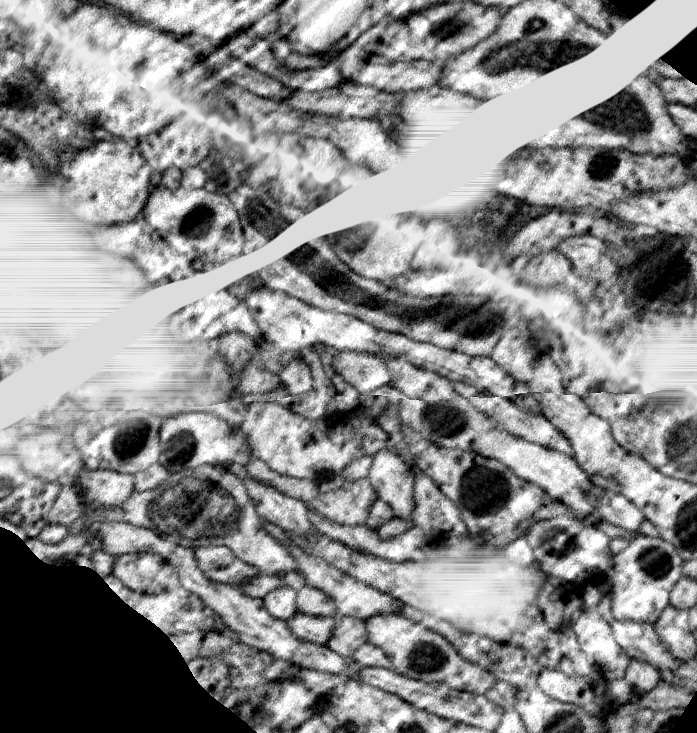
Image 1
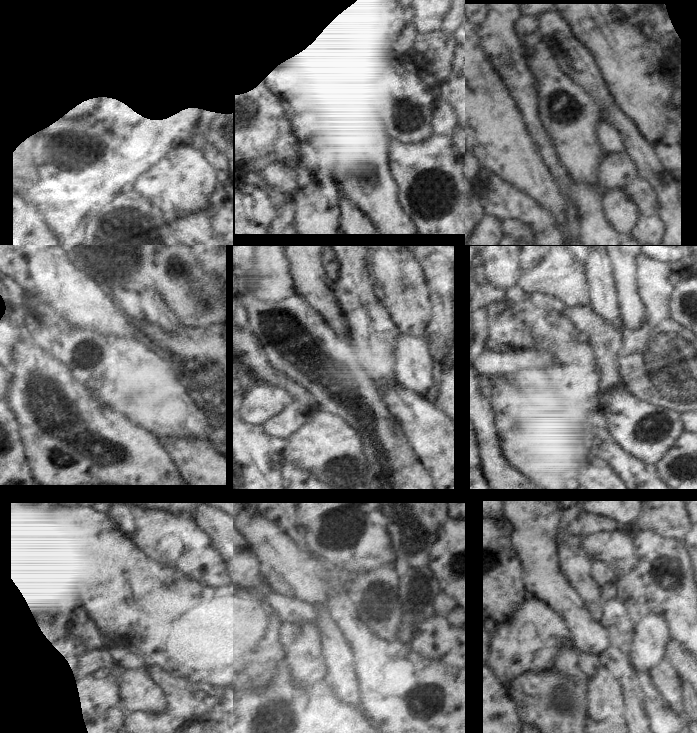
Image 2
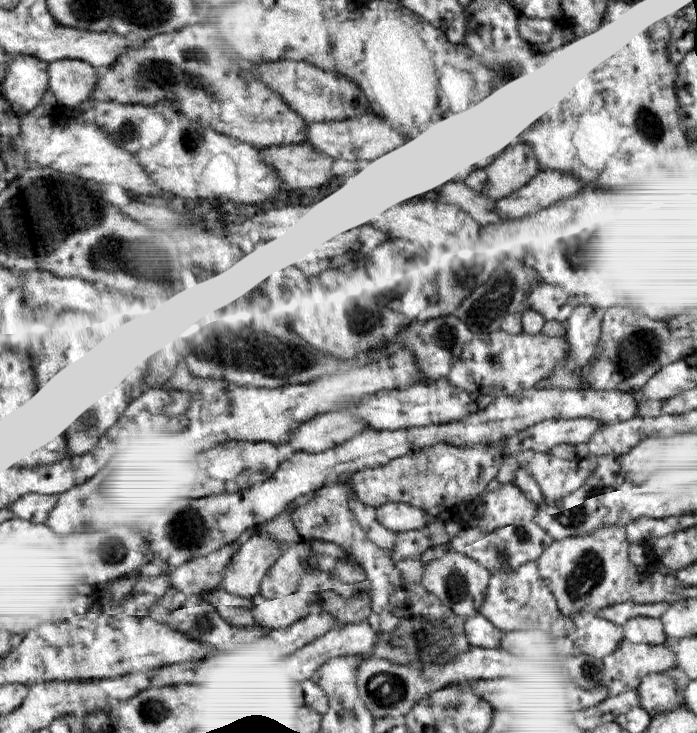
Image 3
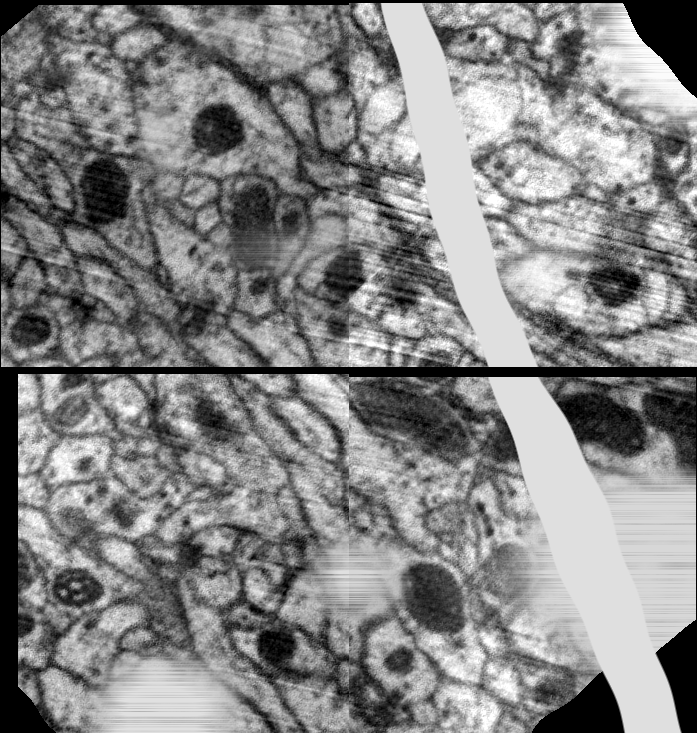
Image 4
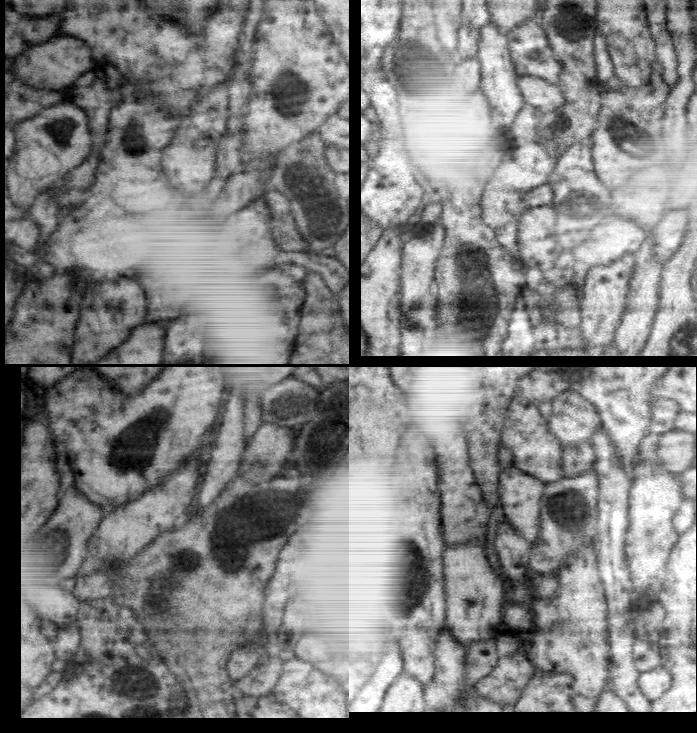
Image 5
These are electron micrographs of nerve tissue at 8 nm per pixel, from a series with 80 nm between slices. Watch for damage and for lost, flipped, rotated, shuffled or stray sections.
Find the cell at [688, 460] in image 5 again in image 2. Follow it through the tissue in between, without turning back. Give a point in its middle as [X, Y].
[620, 214]

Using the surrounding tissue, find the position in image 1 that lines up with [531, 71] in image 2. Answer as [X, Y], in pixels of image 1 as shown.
[470, 669]

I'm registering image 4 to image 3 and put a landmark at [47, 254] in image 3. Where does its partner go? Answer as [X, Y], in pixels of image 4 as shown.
[675, 470]

